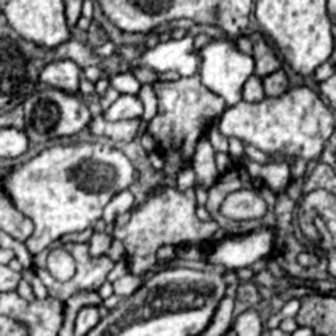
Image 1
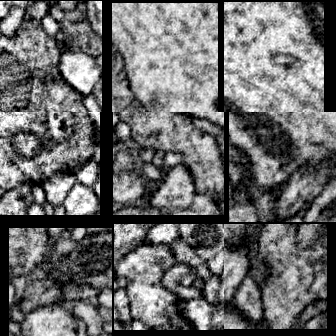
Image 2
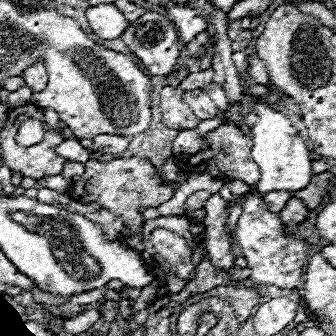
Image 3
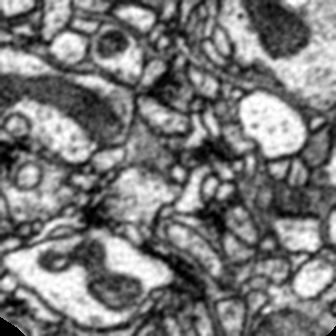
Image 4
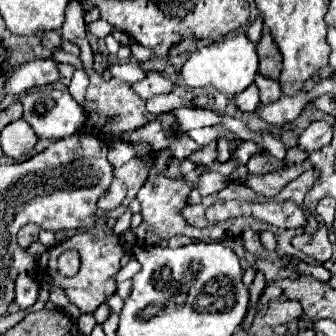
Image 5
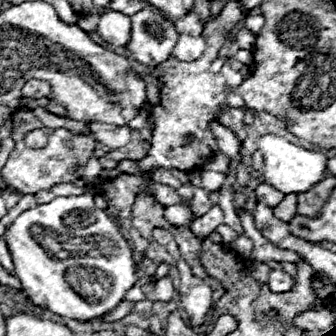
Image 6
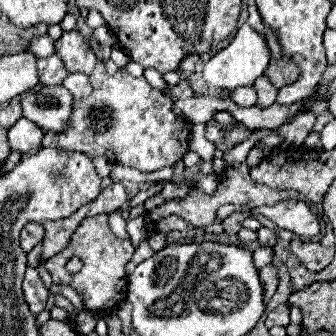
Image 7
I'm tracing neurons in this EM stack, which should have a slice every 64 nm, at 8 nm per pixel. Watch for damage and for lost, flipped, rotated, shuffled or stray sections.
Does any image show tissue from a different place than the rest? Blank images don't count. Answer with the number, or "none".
2

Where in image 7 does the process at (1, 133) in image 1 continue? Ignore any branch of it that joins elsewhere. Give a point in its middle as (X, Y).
(24, 137)

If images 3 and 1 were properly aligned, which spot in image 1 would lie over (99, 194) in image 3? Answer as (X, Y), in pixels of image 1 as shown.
(153, 240)

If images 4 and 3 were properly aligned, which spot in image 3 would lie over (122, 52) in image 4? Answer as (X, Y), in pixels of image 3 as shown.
(158, 44)

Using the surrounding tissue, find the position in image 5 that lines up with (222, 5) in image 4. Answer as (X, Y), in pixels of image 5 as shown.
(103, 9)

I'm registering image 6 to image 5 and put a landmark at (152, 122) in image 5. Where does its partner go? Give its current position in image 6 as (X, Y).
(198, 130)

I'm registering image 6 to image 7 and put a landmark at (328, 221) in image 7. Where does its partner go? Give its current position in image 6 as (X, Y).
(211, 331)

